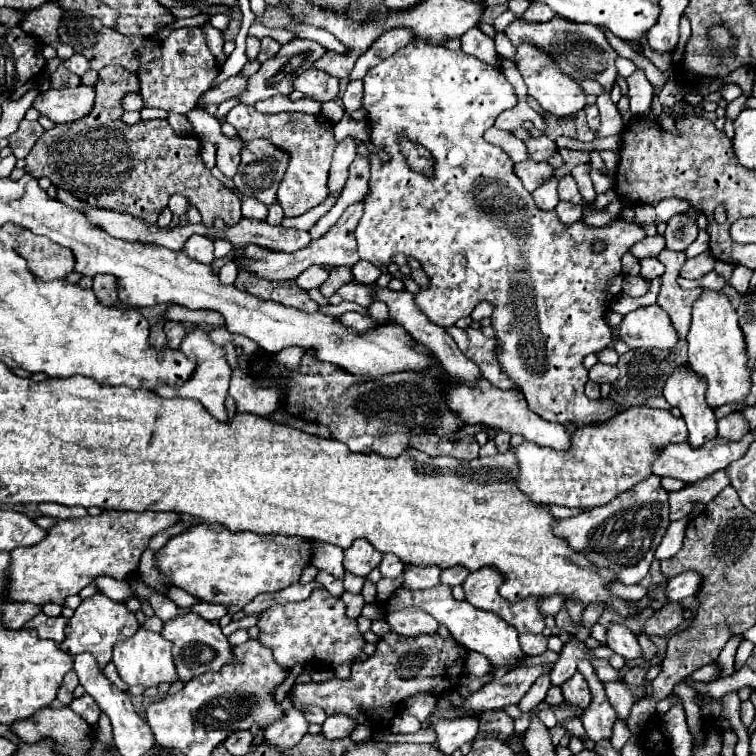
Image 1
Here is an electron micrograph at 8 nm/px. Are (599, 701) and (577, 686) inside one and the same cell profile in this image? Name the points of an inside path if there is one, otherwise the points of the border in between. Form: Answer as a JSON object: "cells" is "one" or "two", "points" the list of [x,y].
{"cells":"two","points":[[577,670],[579,670],[583,674],[583,677],[585,677],[585,679],[587,680],[592,695],[591,703],[589,703],[589,706],[586,708]]}

